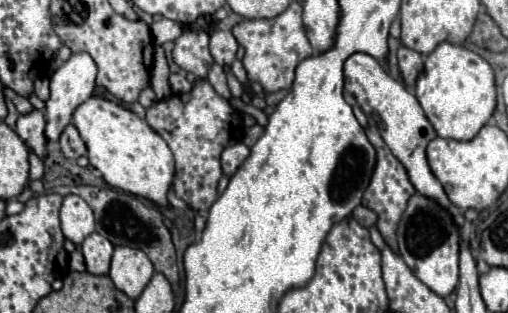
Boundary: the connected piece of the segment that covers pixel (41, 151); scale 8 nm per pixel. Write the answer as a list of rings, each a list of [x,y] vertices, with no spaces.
[[[36,109],[32,113],[28,113],[28,115],[18,117],[18,123],[16,123],[18,137],[24,141],[28,151],[36,153],[40,159],[46,159],[46,155],[48,155],[48,151],[46,151],[48,139],[44,135],[44,129],[46,129],[44,113],[40,113]]]

